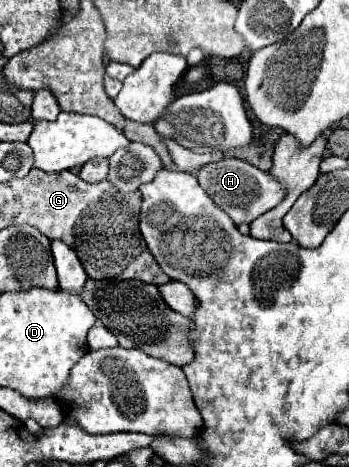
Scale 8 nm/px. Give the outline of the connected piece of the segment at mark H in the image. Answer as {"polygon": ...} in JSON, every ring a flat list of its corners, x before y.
{"polygon":[[222,158,218,162,206,164,198,172,198,182,214,200,214,204,232,218,234,224,242,224,242,222,250,224,264,212,272,210,278,202,282,202,282,196,286,196,286,188,282,188,282,184,274,180,274,176,236,158]]}

